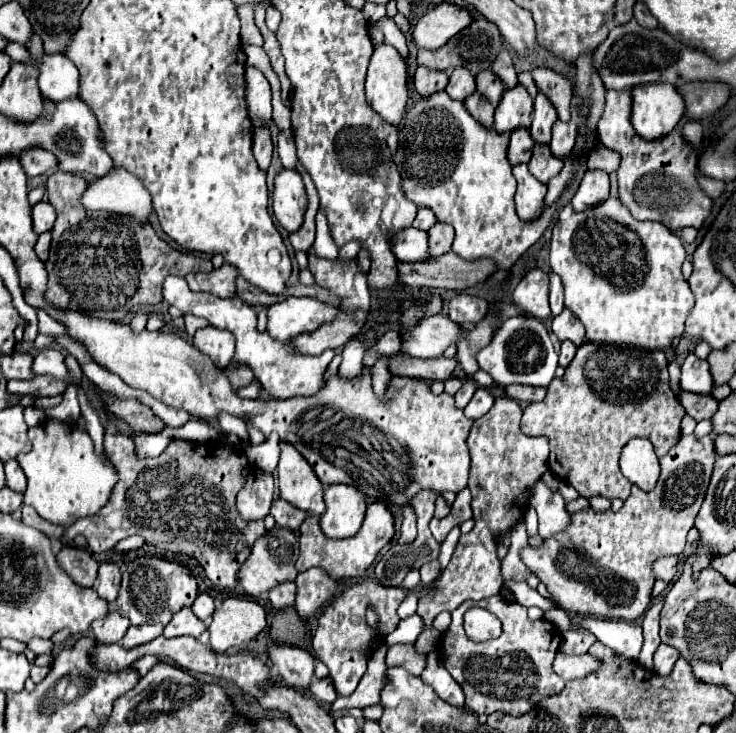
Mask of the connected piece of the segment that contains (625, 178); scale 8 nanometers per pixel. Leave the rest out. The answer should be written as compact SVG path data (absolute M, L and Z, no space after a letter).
M608 90L606 108L598 122L600 144L616 150L622 156L618 166L618 198L638 220L662 222L672 232L684 226L700 228L710 214L712 200L698 188L694 178L698 166L696 150L678 130L672 130L658 140L646 140L638 136L630 124L630 104L632 96L628 90Z

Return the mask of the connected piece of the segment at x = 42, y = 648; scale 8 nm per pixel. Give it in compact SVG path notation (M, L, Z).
M34 638L34 640L28 642L28 648L30 648L32 652L36 652L38 656L40 656L40 654L48 654L48 656L52 656L54 644L52 644L52 640L40 640L40 638Z

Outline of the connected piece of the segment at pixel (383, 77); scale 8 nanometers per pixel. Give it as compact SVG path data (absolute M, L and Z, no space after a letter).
M380 44L374 48L374 54L368 66L368 76L366 76L366 98L368 98L368 104L390 124L398 124L406 114L408 66L394 46Z

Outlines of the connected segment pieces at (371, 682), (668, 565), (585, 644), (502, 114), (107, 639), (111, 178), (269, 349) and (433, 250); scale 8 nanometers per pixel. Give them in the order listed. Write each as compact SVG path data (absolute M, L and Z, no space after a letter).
M382 644L367 663L367 671L360 679L357 688L350 696L338 696L330 706L330 714L346 710L346 708L366 708L380 702L380 692L385 684L385 657L388 646Z
M664 556L664 558L658 558L652 566L654 570L654 576L658 580L664 580L664 582L672 582L674 574L676 574L676 564L678 564L678 558L676 556Z
M568 630L562 638L562 644L560 644L560 650L564 654L570 654L570 656L580 656L580 654L586 654L588 648L596 641L594 634L588 631L576 632L576 630Z
M520 84L512 90L506 90L494 112L496 132L512 132L520 126L528 128L532 116L532 102L532 96Z
M112 610L104 620L92 622L92 634L102 644L114 644L114 642L122 640L128 626L130 626L128 618L120 616L116 610Z
M116 166L92 182L88 182L82 204L88 210L106 210L114 214L124 214L136 218L142 226L148 224L152 210L152 196L144 190L142 182L128 170L118 170Z
M168 276L164 280L164 300L170 306L176 306L182 310L182 314L194 314L202 316L210 322L210 326L230 330L236 338L236 354L234 360L248 364L254 372L254 376L262 382L264 392L270 398L294 398L294 396L312 396L324 386L324 372L334 358L334 350L326 350L318 356L302 356L292 354L288 342L272 340L266 332L256 330L256 312L252 306L240 302L240 298L216 298L208 292L192 292L184 278Z
M436 222L430 230L430 256L442 256L452 248L454 242L454 230L452 226L444 224L444 222Z

